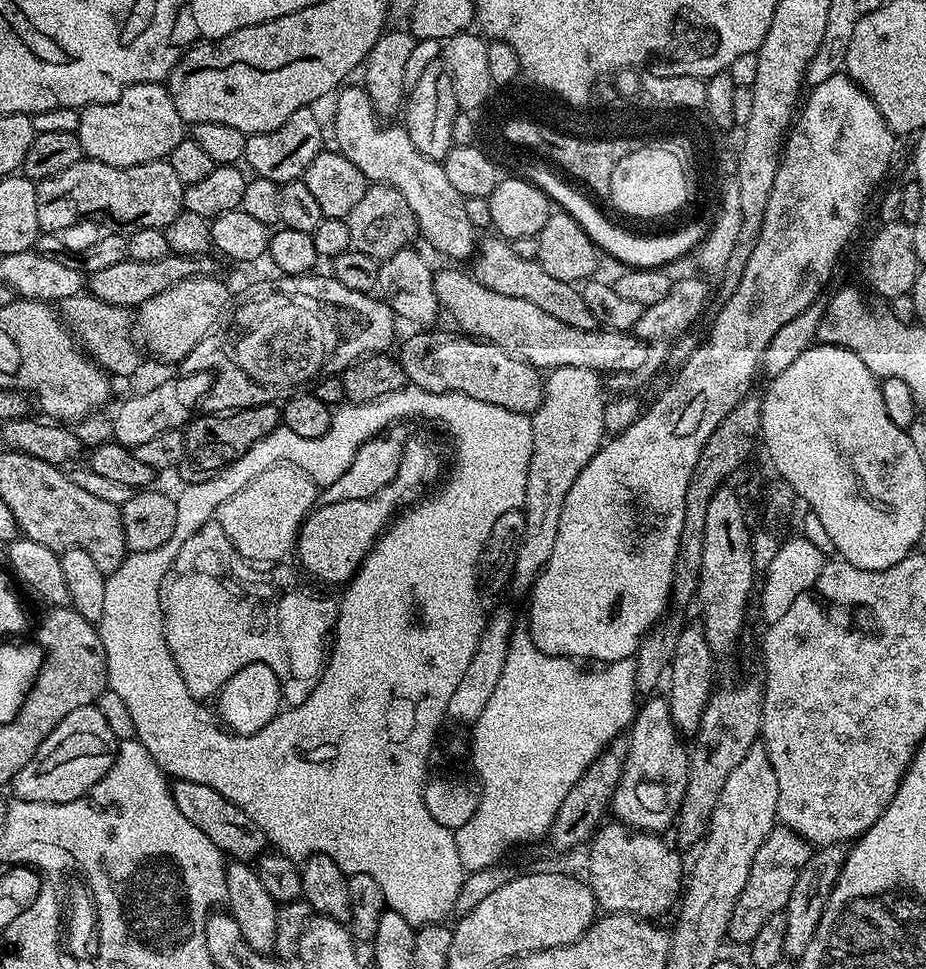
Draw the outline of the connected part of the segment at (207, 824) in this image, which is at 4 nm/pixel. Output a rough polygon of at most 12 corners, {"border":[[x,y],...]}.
{"border":[[176,778],[178,810],[232,860],[252,862],[266,837],[218,790]]}

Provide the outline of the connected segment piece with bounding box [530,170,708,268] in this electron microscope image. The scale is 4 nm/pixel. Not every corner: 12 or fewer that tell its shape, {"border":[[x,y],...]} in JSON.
{"border":[[546,172],[534,184],[570,214],[597,249],[628,268],[661,268],[708,229],[693,221],[644,236],[614,224],[585,194]]}

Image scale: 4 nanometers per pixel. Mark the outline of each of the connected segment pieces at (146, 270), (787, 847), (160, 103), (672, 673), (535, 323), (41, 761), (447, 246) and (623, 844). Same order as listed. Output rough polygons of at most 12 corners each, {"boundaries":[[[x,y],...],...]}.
{"boundaries":[[[211,255],[123,260],[91,273],[89,293],[129,310],[191,276]],[[783,826],[758,846],[727,939],[741,946],[790,902],[813,845]],[[163,83],[83,109],[87,159],[167,158],[186,125]],[[685,623],[666,676],[677,733],[695,737],[718,660]],[[467,271],[432,277],[457,329],[537,370],[634,372],[635,335],[558,322]],[[99,705],[68,714],[13,776],[43,804],[85,796],[112,768]],[[341,87],[335,147],[390,184],[419,235],[467,261],[478,229],[443,163],[383,128],[363,87]],[[601,823],[586,880],[608,914],[671,913],[686,864],[659,835]]]}

